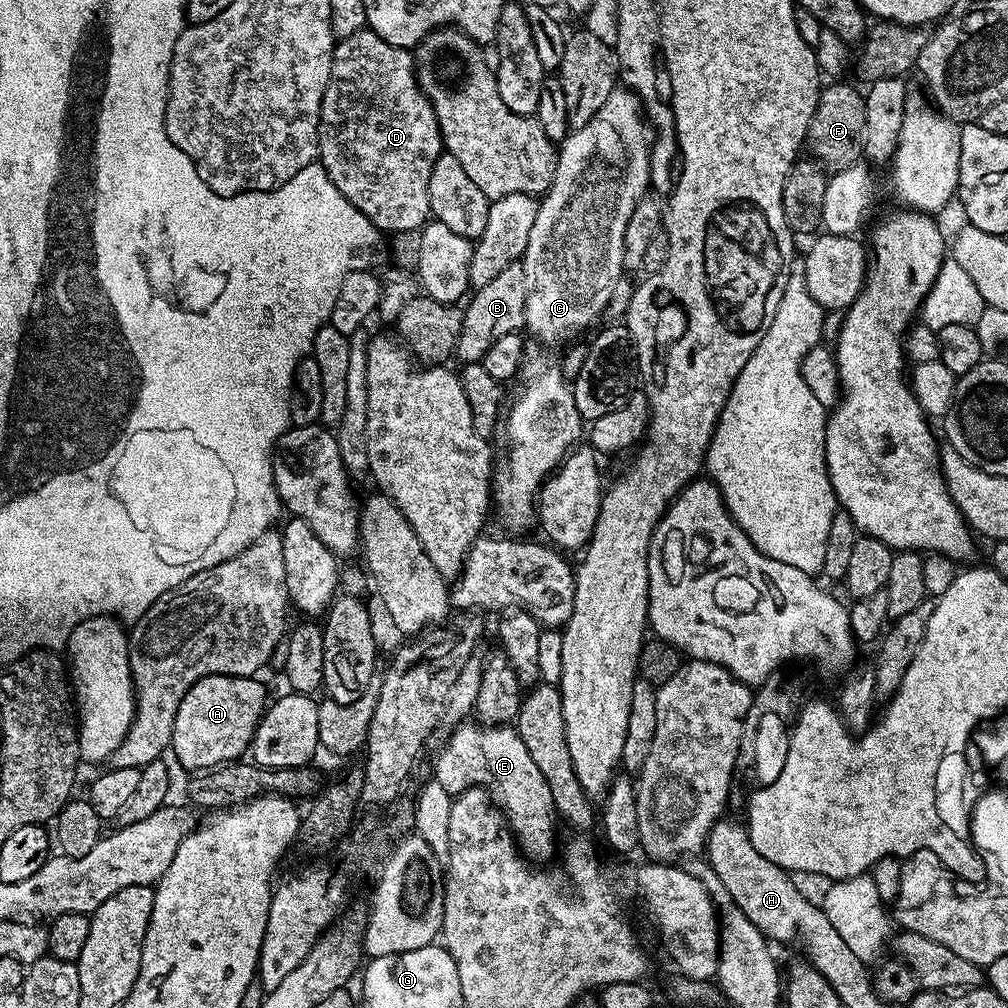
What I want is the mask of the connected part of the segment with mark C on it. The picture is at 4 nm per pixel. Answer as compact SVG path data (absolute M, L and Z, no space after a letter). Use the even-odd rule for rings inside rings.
M618 86L610 94L610 98L606 98L606 102L602 102L602 110L598 110L598 114L594 114L594 118L590 118L590 122L586 122L586 126L575 129L559 145L556 157L556 173L552 179L552 185L547 192L543 193L542 199L539 201L540 209L534 218L534 226L530 230L530 238L526 242L526 250L522 257L524 285L526 286L524 328L529 337L532 335L534 339L541 340L544 344L561 343L560 345L563 345L565 342L579 337L576 335L583 328L590 327L596 319L599 321L603 317L604 307L610 302L610 294L614 294L614 286L621 280L624 272L624 235L626 234L626 226L630 222L630 214L634 214L634 206L638 206L638 202L650 188L653 139L654 136L650 131L650 124L646 119L644 105L640 97L636 93L628 91L627 88Z

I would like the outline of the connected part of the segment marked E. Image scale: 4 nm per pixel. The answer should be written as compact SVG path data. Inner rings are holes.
M460 722L453 727L456 729L441 746L431 775L453 798L468 788L484 789L491 796L492 803L504 813L521 853L529 857L542 855L552 844L558 813L550 786L546 786L546 778L542 778L534 758L530 758L526 742L522 742L512 726L484 727L477 722L468 723Z

